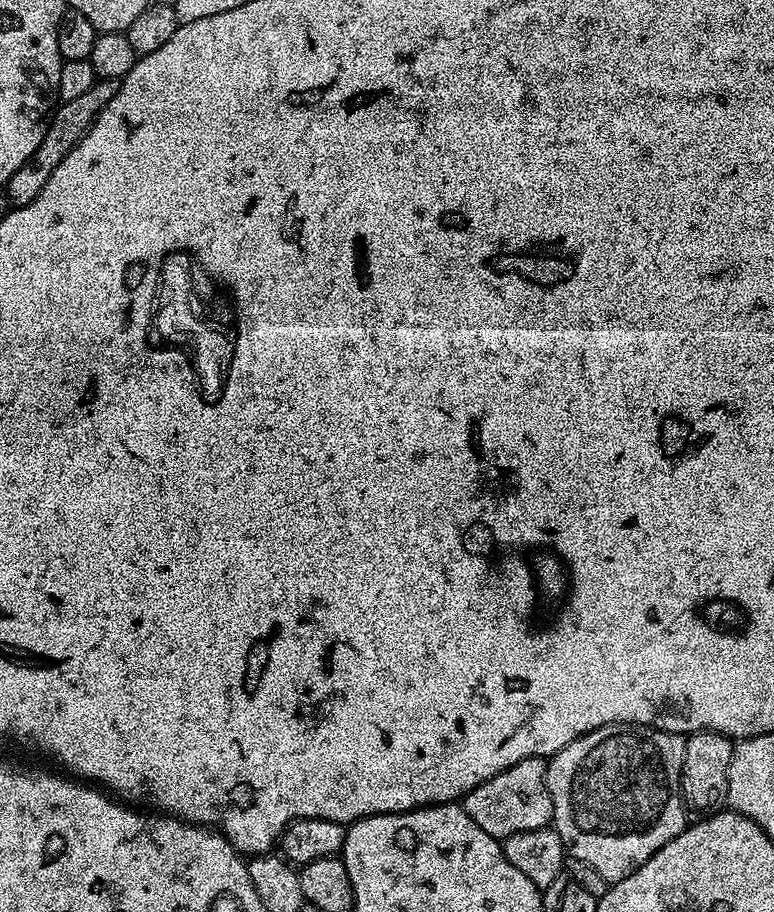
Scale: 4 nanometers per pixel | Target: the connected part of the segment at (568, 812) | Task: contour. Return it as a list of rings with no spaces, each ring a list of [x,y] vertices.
[[[606,724],[598,730],[587,732],[585,736],[579,736],[577,740],[570,742],[570,746],[554,753],[547,761],[546,786],[550,790],[552,799],[552,824],[562,838],[567,855],[578,862],[587,862],[590,866],[594,866],[594,870],[598,870],[598,874],[602,874],[602,878],[606,878],[609,885],[614,885],[620,880],[626,879],[630,874],[634,874],[634,870],[638,870],[638,866],[645,864],[653,854],[662,850],[662,846],[666,846],[666,842],[674,839],[686,827],[686,819],[684,820],[686,805],[680,795],[680,771],[684,761],[684,742],[683,735],[674,732],[660,732],[657,728]]]

